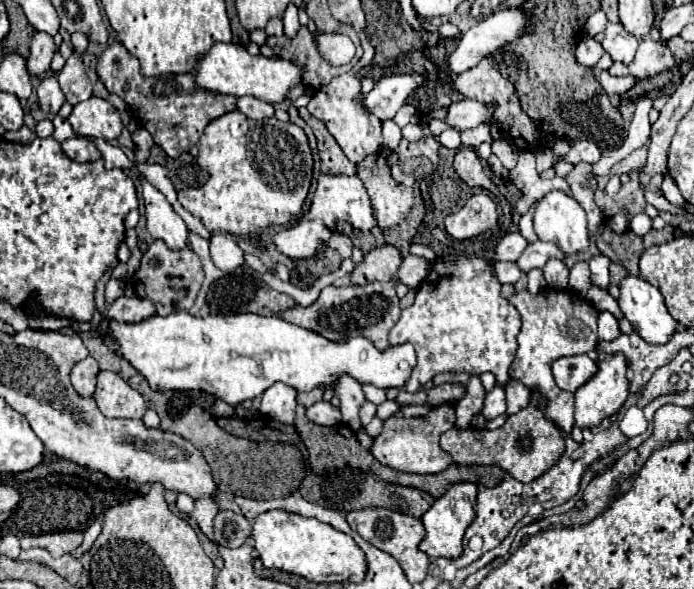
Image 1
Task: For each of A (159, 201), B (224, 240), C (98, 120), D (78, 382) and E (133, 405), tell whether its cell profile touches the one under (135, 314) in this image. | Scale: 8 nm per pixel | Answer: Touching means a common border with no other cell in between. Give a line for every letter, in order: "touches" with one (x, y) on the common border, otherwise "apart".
A: apart
B: apart
C: apart
D: apart
E: apart

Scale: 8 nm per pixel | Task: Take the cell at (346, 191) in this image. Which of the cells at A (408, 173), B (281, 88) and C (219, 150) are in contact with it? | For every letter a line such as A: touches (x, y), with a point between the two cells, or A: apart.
A: apart
B: apart
C: touches (293, 222)

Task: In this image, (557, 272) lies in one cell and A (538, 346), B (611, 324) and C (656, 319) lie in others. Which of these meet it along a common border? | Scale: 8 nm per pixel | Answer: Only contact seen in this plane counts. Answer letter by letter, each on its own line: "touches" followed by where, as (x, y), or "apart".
A: touches (557, 288)
B: apart
C: apart

